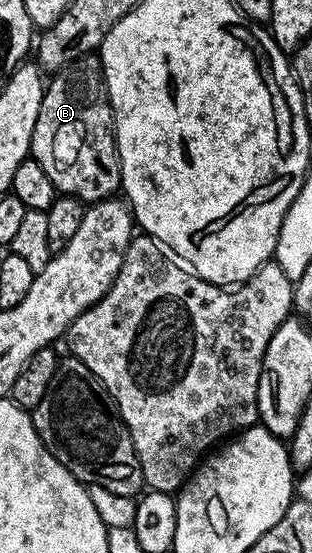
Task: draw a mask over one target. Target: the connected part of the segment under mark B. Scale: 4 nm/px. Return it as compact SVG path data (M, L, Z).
M81 58L61 68L47 81L38 110L38 122L34 122L30 156L40 163L42 170L46 170L57 193L83 200L85 205L91 206L100 200L115 197L121 191L120 156L116 153L112 104L108 100L108 90L104 87L99 59Z

